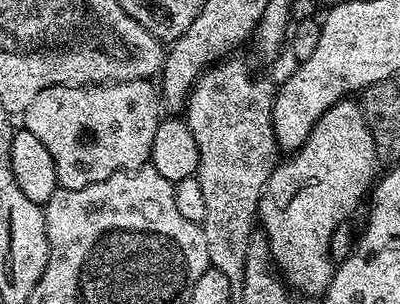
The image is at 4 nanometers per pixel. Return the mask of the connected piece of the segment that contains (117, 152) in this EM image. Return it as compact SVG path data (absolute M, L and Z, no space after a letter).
M149 79L93 87L49 87L22 112L20 123L52 153L59 187L84 189L112 173L134 171L151 162L153 137L160 122L158 107L160 91Z

